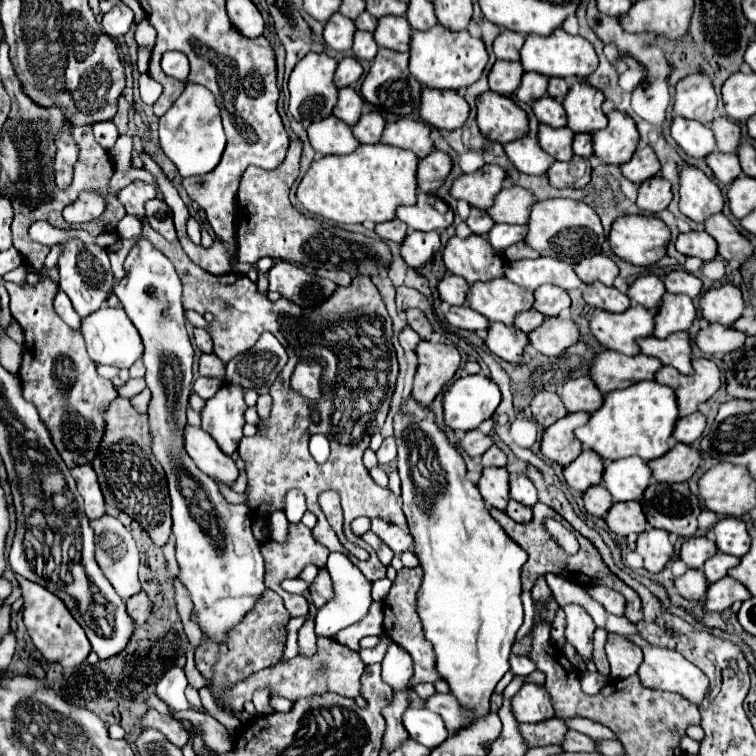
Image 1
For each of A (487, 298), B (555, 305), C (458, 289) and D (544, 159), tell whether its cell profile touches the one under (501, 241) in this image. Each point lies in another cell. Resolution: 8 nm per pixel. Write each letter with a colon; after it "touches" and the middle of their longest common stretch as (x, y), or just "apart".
A: apart
B: apart
C: apart
D: apart

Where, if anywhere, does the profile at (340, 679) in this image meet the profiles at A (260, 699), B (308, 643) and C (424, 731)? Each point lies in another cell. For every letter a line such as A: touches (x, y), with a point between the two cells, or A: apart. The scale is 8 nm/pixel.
A: touches (259, 689)
B: touches (314, 652)
C: apart

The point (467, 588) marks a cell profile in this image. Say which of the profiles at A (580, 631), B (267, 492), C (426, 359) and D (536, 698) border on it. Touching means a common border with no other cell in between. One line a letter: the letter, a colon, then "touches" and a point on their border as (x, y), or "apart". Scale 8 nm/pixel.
A: apart
B: touches (403, 512)
C: touches (418, 402)
D: apart

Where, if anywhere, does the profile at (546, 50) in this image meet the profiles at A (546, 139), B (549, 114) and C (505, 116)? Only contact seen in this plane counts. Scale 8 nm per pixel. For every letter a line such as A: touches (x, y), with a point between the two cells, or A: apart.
A: apart
B: apart
C: apart

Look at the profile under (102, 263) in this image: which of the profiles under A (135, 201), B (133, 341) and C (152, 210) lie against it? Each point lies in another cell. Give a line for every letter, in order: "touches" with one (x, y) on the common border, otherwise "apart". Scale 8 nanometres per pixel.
A: apart
B: touches (93, 311)
C: apart

